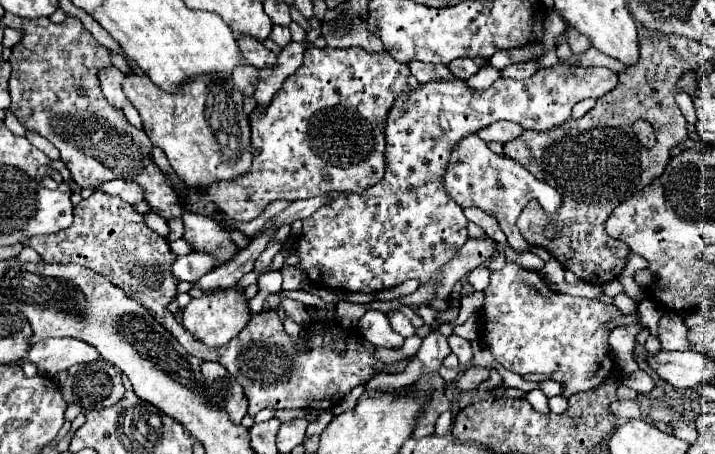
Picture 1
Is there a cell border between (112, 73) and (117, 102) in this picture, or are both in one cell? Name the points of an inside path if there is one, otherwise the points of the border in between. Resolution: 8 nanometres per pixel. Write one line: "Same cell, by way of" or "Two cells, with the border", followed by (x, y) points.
Same cell, by way of (109, 88)

